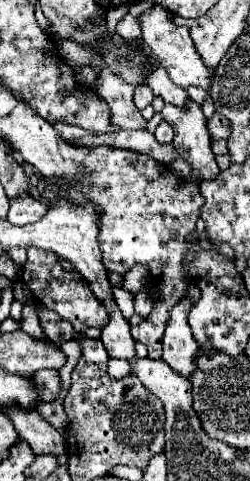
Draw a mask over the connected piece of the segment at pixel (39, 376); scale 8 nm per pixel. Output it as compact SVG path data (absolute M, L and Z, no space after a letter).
M38 370L32 378L36 378L36 382L40 382L40 400L44 402L52 402L56 400L58 392L60 392L60 376L56 370Z

